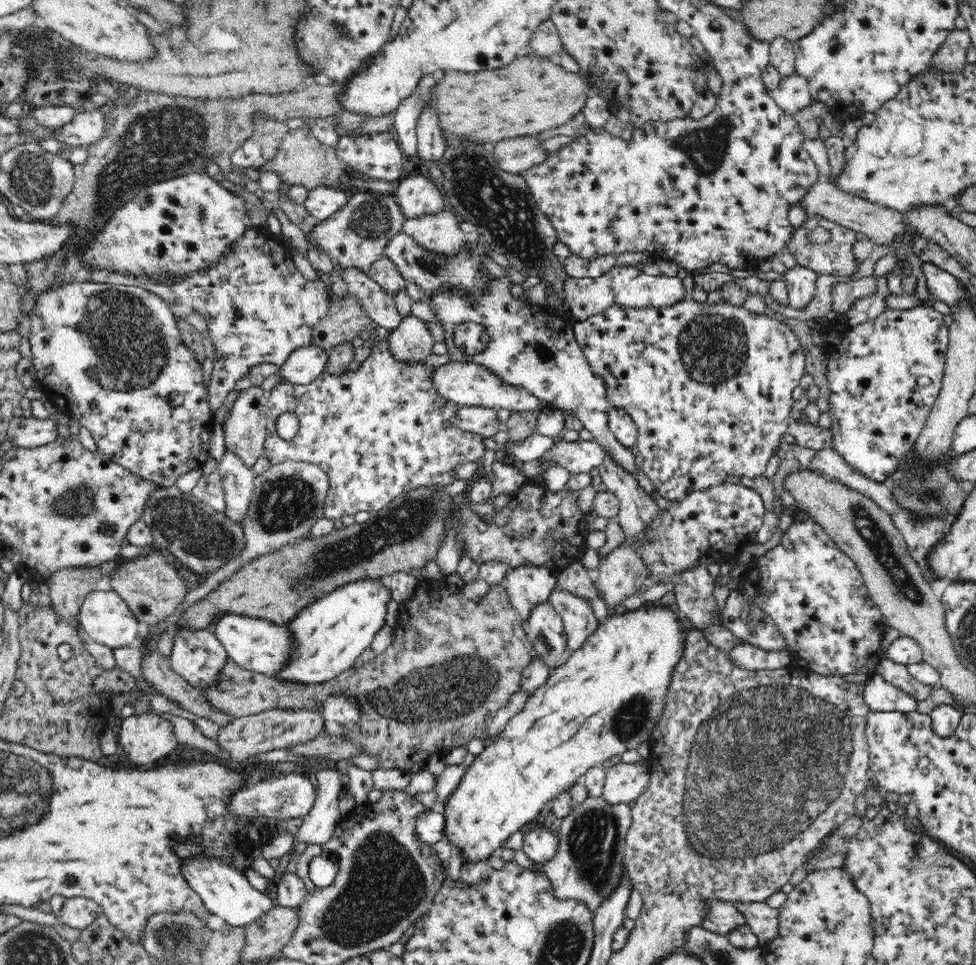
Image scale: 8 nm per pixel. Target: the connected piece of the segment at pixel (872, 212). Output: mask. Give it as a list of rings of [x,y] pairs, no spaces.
[[[821,177],[810,185],[806,194],[798,200],[798,204],[795,205],[792,213],[796,219],[822,217],[822,219],[838,226],[846,227],[856,233],[865,234],[868,239],[877,245],[888,246],[898,234],[904,235],[904,226],[906,226],[903,213],[846,192],[838,188],[832,181]]]

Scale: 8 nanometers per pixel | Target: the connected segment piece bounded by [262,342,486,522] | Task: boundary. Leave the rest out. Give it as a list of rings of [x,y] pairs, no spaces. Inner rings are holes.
[[[378,342],[371,356],[354,372],[340,375],[322,372],[310,384],[292,384],[279,380],[269,392],[268,422],[262,456],[276,466],[286,461],[306,462],[318,466],[329,477],[324,518],[333,522],[342,516],[354,515],[360,510],[376,513],[402,493],[418,487],[443,487],[458,480],[455,469],[462,464],[477,462],[484,456],[486,445],[483,436],[467,432],[453,424],[459,405],[445,400],[434,386],[436,369],[425,361],[406,363],[394,359],[388,342]],[[286,412],[299,418],[296,436],[286,441],[276,434],[276,418]]]

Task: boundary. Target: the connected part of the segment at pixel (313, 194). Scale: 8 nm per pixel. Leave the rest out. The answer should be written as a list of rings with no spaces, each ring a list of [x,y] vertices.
[[[316,187],[308,190],[308,196],[302,205],[308,215],[323,221],[331,214],[338,212],[348,202],[348,199],[340,188]]]

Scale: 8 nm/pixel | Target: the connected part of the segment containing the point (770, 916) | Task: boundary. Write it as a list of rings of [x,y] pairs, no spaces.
[[[732,902],[744,915],[761,946],[771,942],[778,934],[779,909],[770,907],[766,902]]]

